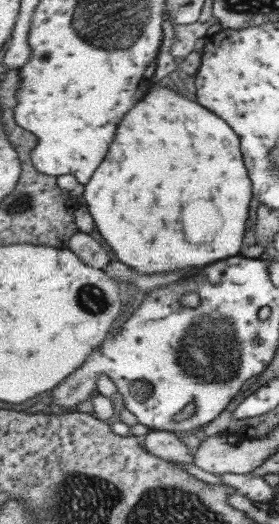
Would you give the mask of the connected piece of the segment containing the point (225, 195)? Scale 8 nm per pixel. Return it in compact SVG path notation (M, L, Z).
M154 85L152 91L146 95L146 99L140 101L128 113L128 117L124 117L124 121L120 123L116 141L110 147L110 157L106 157L106 161L101 163L102 169L99 168L94 173L93 179L83 189L83 197L93 217L94 225L102 240L111 248L114 257L134 270L153 274L162 273L162 271L176 271L184 269L184 267L200 269L230 256L238 256L242 245L244 245L244 233L246 233L246 223L248 223L250 203L252 203L253 181L248 175L246 165L244 165L243 151L240 151L240 139L241 137L234 133L233 126L225 118L206 109L200 102L188 101L186 97L180 95L173 85L170 87Z

